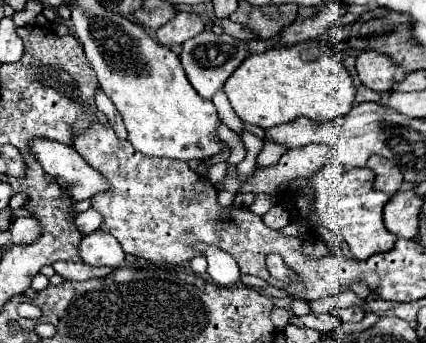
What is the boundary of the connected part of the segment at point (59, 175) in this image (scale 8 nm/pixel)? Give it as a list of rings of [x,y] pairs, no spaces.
[[[33,139],[31,151],[43,169],[47,169],[77,202],[109,189],[107,179],[97,169],[89,167],[73,147],[49,139]]]

